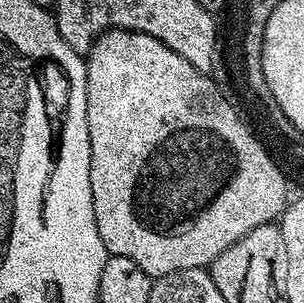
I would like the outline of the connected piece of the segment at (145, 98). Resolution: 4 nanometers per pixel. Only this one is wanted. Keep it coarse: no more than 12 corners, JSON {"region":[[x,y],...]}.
{"region":[[171,46],[87,53],[95,226],[151,278],[287,207],[275,157]]}

